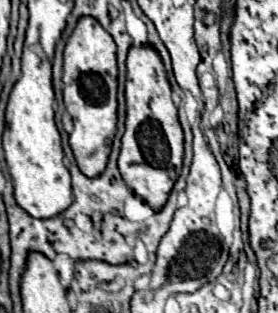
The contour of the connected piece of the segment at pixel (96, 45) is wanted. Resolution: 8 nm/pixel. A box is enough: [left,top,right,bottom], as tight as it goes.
[64,18,118,176]

